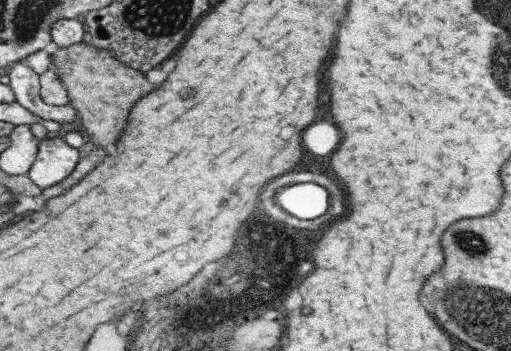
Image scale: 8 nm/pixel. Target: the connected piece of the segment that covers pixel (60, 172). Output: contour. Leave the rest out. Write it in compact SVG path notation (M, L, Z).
M63 137L43 140L28 177L42 190L67 179L80 165L79 149L67 145Z

